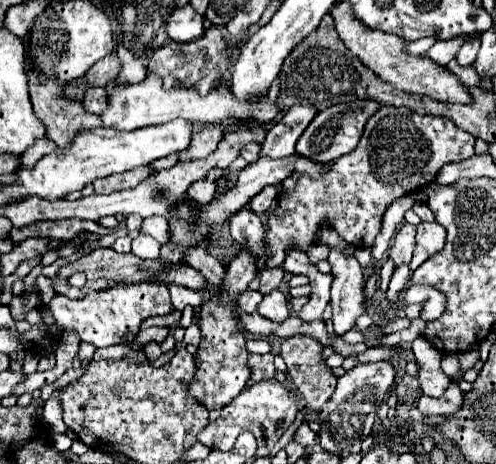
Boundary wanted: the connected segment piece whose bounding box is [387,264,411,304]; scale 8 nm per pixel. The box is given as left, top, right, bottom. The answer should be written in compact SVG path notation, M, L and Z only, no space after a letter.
M401 264L401 266L395 268L395 272L391 276L391 282L389 282L389 288L387 288L387 298L389 298L391 304L395 304L399 300L399 292L407 288L409 274L411 274L411 270L409 270L407 264Z

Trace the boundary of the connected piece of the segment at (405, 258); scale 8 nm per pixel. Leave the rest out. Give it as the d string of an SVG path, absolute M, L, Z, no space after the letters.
M403 222L401 228L397 230L393 246L389 250L389 256L395 260L395 264L411 262L411 256L415 250L415 232L417 232L417 226L413 226L409 222Z

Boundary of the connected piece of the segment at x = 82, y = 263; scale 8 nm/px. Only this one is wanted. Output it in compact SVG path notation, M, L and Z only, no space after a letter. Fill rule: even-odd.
M97 248L97 250L91 250L89 254L85 254L83 258L79 258L77 262L71 262L67 266L63 266L59 270L59 274L53 278L55 282L55 292L57 294L67 294L69 298L83 298L83 294L89 294L93 290L107 290L109 286L117 284L117 282L125 282L125 284L131 284L131 282L143 282L143 280L159 280L159 282L171 282L171 284L179 284L179 286L185 286L189 290L197 290L197 292L203 292L207 288L207 282L203 278L203 274L187 264L167 264L165 260L161 258L153 258L153 260L145 260L145 258L139 258L135 256L133 252L129 254L119 254L115 252L113 248ZM75 272L85 272L87 274L87 284L83 288L75 288L75 286L69 286L67 278Z

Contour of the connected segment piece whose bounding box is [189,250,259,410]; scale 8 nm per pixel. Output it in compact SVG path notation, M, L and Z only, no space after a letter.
M239 250L227 266L227 274L221 290L217 290L207 302L201 304L199 310L201 344L197 352L197 374L189 386L189 392L209 410L227 406L241 392L241 388L245 388L251 376L247 366L247 356L249 356L247 338L237 322L237 298L257 278L259 278L257 258L253 258L247 250Z

